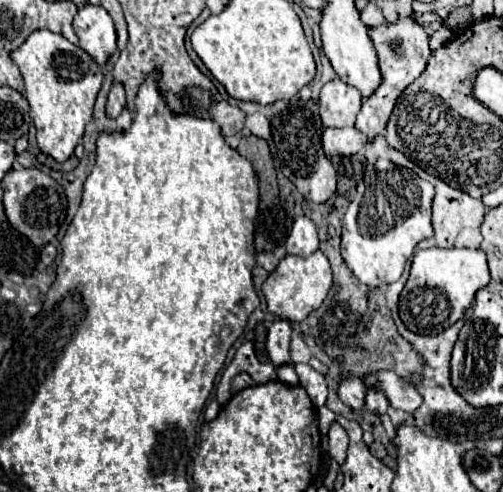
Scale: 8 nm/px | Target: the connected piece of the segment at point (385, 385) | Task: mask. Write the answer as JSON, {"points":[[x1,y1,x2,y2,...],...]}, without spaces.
{"points":[[377,371,377,373,369,373,363,379,365,385,373,385,379,387,389,403,405,413,413,413,417,411,417,407,421,407,421,393,417,391,417,387,405,379,401,379,395,371]]}

